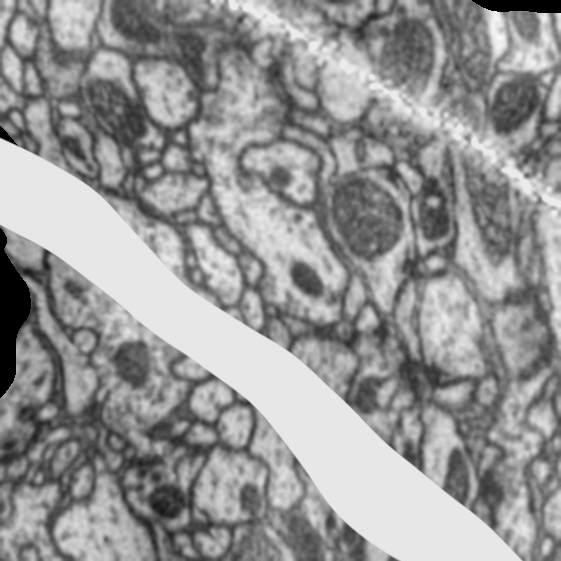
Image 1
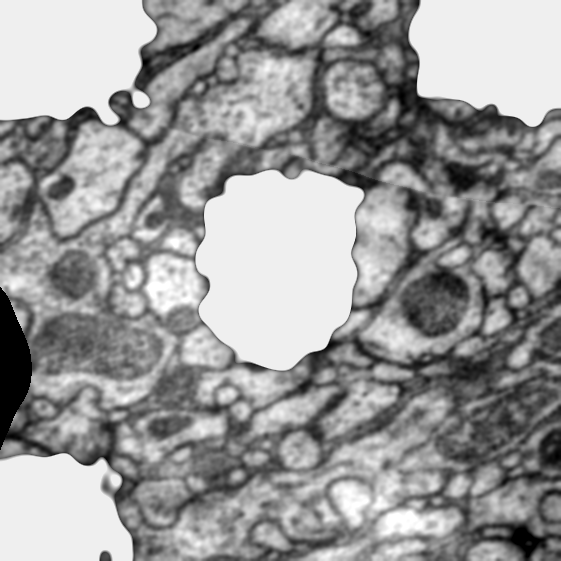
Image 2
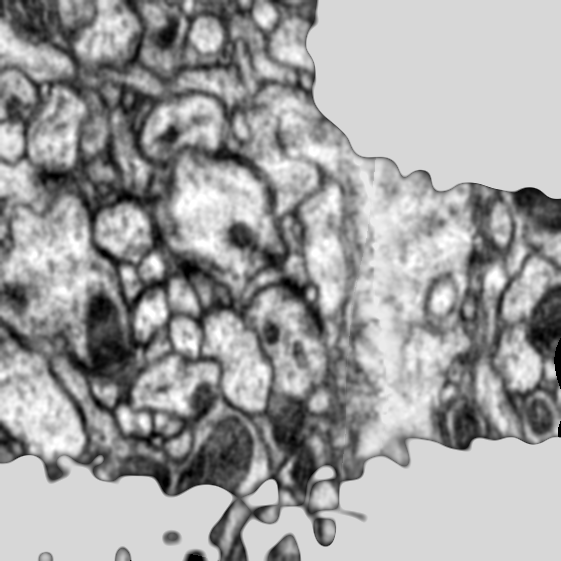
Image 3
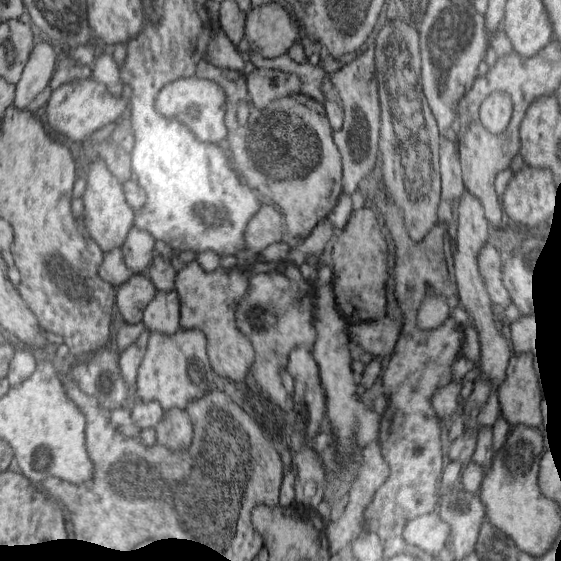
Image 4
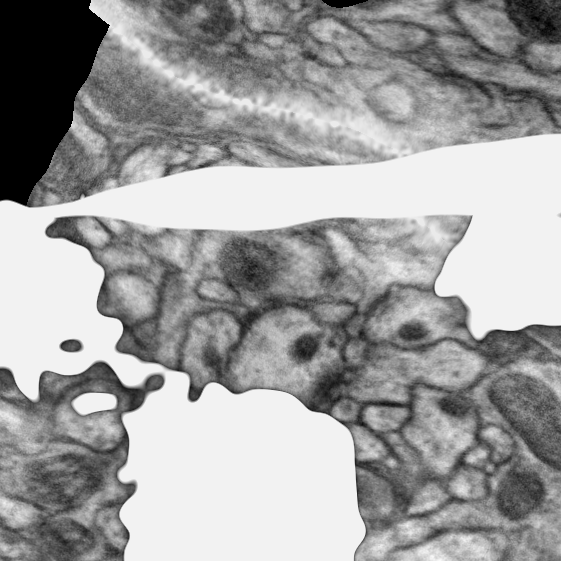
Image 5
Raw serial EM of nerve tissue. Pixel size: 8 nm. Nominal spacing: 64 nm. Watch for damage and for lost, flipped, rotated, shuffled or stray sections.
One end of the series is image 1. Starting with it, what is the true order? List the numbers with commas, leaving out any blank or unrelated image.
1, 4, 2, 5, 3

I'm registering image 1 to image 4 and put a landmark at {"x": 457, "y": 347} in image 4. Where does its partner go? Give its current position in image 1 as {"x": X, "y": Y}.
{"x": 550, "y": 401}

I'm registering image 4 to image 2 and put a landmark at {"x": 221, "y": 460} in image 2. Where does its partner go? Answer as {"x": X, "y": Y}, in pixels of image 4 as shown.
{"x": 349, "y": 409}

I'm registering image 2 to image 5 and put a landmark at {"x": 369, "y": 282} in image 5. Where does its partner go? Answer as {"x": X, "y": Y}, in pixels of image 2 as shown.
{"x": 337, "y": 366}

